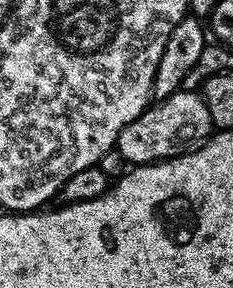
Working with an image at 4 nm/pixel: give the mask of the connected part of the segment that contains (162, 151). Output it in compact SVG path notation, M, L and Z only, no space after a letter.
M198 92L171 93L155 104L144 109L141 116L133 119L133 123L126 125L119 133L117 153L120 153L125 160L131 161L127 163L132 166L167 161L170 157L177 157L181 153L194 150L212 136L213 126L209 107L205 107L202 96Z

